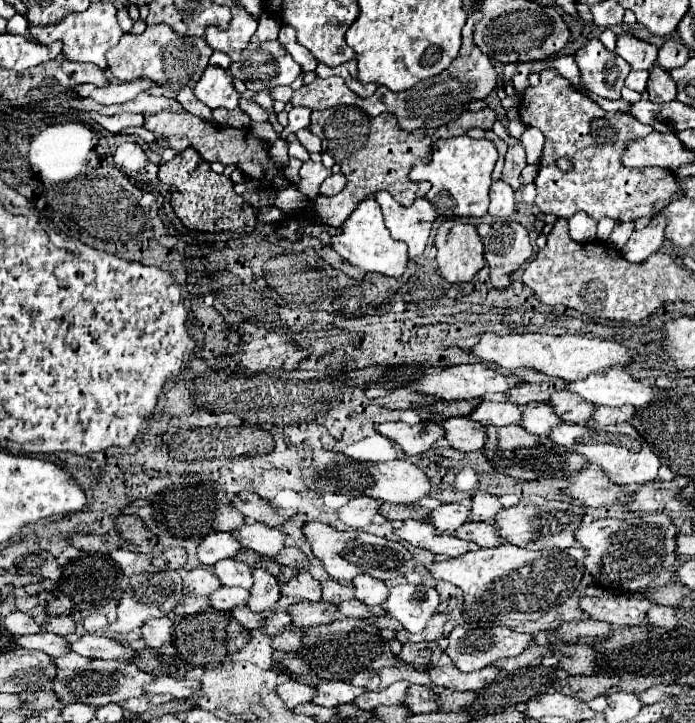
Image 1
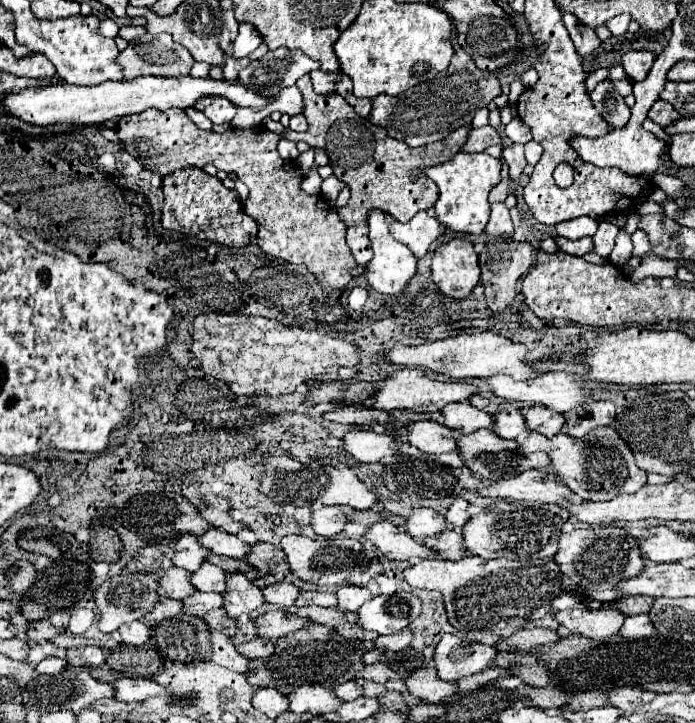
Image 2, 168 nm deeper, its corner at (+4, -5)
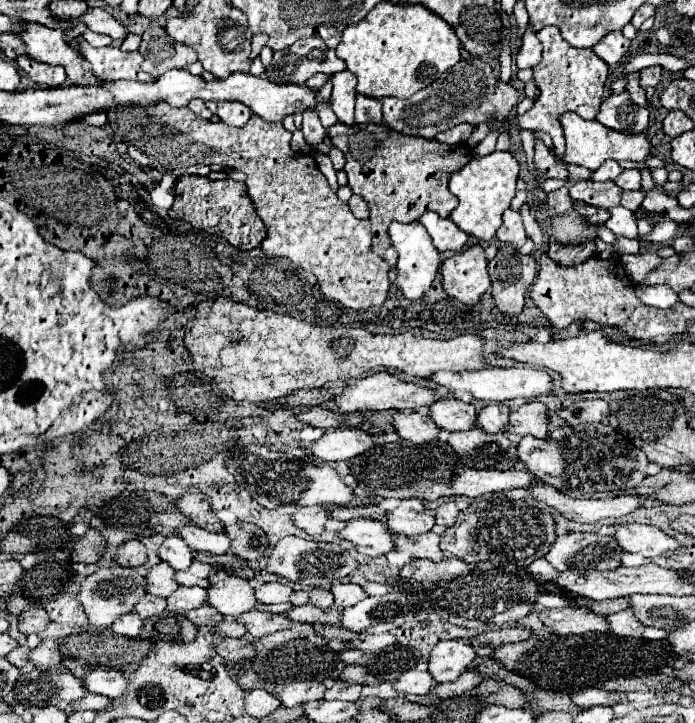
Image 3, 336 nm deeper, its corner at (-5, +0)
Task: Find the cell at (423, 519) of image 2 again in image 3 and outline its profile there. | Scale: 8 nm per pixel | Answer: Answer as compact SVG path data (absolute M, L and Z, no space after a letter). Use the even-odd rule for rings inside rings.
M402 499L396 509L386 513L386 523L384 525L388 527L388 531L392 531L396 535L422 535L422 533L426 533L434 527L434 517L424 509L420 499Z

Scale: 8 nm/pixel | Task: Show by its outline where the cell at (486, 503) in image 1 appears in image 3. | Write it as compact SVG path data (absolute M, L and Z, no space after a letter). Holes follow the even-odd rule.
M452 501L440 505L434 509L434 519L436 519L436 525L442 525L442 527L452 527L454 521L456 521L456 515L458 515L458 509Z

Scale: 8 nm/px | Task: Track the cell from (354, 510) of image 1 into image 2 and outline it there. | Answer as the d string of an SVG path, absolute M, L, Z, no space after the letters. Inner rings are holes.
M341 506L319 508L313 512L313 520L311 520L313 530L323 538L331 538L331 536L343 532L345 524L347 524L347 514Z

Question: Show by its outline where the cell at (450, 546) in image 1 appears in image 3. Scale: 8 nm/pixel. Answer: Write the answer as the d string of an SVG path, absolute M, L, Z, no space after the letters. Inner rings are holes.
M372 519L348 521L346 527L338 531L338 537L350 541L358 553L370 557L386 555L394 549L392 533L380 521L372 521Z

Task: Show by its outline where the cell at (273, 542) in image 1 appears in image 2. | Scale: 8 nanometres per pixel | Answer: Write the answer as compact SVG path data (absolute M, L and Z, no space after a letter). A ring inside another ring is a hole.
M209 528L203 536L199 536L199 542L209 548L215 554L223 554L229 558L245 558L251 552L251 546L237 538L235 534L227 534L219 528Z

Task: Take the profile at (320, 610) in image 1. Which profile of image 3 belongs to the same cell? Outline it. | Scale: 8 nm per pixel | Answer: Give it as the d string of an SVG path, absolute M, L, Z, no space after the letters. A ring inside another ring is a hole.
M250 611L238 617L238 621L246 627L246 631L260 639L264 635L270 635L274 631L286 629L290 625L290 619L286 619L284 615L272 615L272 613L260 613L260 611Z

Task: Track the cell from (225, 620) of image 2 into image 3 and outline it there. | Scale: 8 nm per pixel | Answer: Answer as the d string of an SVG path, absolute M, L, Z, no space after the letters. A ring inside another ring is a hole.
M206 603L202 607L198 607L198 609L186 611L184 617L194 621L194 625L198 625L198 627L212 627L212 625L216 625L216 623L220 623L224 619L214 607L210 607Z

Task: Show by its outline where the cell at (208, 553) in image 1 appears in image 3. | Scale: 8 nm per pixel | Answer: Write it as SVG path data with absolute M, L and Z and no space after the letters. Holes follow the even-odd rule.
M178 535L166 537L156 553L162 561L166 561L174 569L186 569L192 563L192 551Z

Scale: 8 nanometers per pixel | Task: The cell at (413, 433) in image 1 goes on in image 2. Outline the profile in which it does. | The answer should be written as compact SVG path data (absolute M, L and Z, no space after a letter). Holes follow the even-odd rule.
M357 428L345 434L343 448L359 462L379 462L393 456L399 442L391 434L377 434L367 428Z

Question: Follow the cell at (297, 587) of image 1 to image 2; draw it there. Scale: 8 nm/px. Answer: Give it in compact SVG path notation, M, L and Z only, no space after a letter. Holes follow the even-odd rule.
M277 582L273 586L267 586L263 590L263 596L265 596L267 602L271 602L271 604L275 604L279 608L289 608L289 606L295 604L299 592L301 590L291 582Z

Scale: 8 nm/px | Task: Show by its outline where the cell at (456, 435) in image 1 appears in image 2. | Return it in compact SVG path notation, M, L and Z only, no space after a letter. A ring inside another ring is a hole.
M433 420L411 424L407 436L409 436L409 444L417 446L427 454L459 452L459 446L455 444L455 438L459 438L459 432Z

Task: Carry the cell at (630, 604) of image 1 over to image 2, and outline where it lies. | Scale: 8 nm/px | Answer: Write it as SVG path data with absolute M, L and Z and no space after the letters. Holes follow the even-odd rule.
M579 602L569 610L555 612L555 618L561 626L569 628L573 634L605 640L619 632L619 628L623 626L625 614L613 608L591 610L583 602Z

